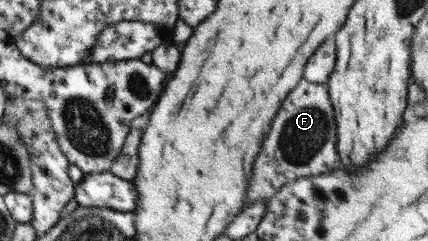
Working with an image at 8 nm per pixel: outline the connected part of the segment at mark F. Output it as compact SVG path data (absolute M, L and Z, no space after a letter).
M300 80L284 98L284 104L270 122L268 136L262 142L262 152L254 158L244 206L267 200L288 180L330 172L339 160L335 149L336 137L334 113L326 89L321 84Z

